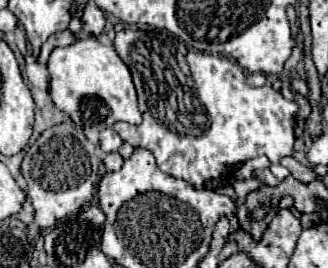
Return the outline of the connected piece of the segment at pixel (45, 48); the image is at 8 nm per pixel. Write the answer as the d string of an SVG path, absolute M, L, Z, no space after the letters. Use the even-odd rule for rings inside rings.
M65 29L63 33L55 33L55 35L51 35L43 45L41 45L41 53L39 53L39 65L45 65L47 63L47 59L49 59L49 55L51 55L51 51L55 49L55 47L67 47L67 45L71 45L75 41L75 35L69 31L69 29Z

